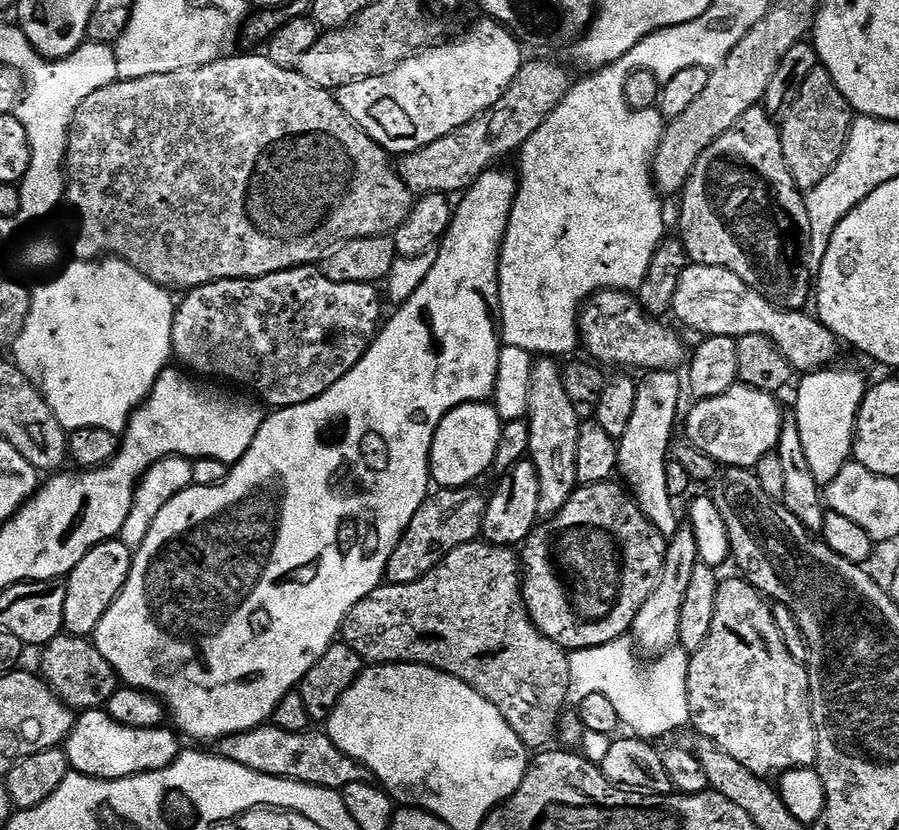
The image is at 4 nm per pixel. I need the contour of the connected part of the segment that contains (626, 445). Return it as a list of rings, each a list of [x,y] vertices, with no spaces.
[[[649,371],[648,376],[638,384],[638,402],[634,404],[634,414],[630,418],[630,430],[618,442],[619,467],[622,477],[636,504],[646,514],[649,522],[665,538],[671,538],[682,526],[682,520],[676,517],[677,506],[666,488],[666,470],[670,461],[670,449],[674,443],[672,437],[672,400],[682,392],[682,380],[675,371]]]

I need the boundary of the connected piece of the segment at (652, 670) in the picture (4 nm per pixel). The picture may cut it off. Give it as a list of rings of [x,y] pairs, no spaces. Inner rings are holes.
[[[621,638],[606,642],[597,648],[583,648],[569,655],[570,690],[568,704],[578,706],[589,694],[606,694],[614,710],[618,710],[621,725],[633,728],[637,737],[649,742],[655,736],[668,736],[691,721],[688,701],[689,653],[679,646],[673,646],[651,661],[648,669],[640,668],[636,661],[637,649],[633,641]]]

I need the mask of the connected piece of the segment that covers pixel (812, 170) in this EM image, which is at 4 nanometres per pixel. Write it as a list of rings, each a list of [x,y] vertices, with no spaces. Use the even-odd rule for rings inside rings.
[[[822,66],[810,70],[810,74],[806,74],[806,82],[802,82],[798,90],[794,106],[790,106],[779,125],[782,154],[801,192],[808,193],[822,182],[822,178],[826,178],[826,174],[830,174],[830,170],[834,170],[838,158],[842,158],[853,119],[852,108],[831,74]]]

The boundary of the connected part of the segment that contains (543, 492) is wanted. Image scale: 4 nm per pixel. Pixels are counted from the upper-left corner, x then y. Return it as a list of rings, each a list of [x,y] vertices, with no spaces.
[[[540,358],[534,363],[526,419],[530,426],[528,451],[538,470],[538,510],[541,517],[551,518],[558,515],[566,502],[570,502],[580,484],[578,438],[582,423],[581,416],[574,410],[574,402],[570,402],[570,394],[566,394],[564,374],[555,359]]]

